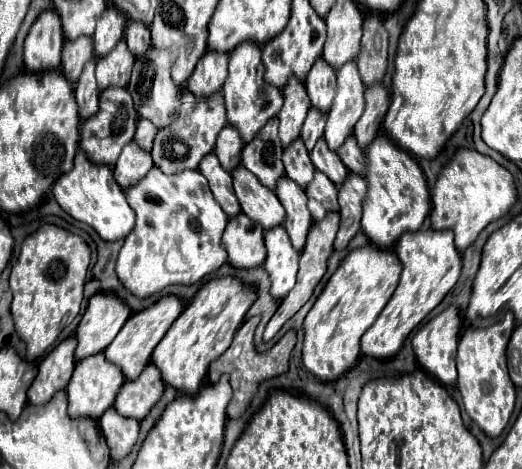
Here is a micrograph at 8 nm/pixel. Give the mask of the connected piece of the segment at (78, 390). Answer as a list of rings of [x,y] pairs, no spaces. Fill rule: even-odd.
[[[96,353],[92,357],[86,357],[82,361],[76,363],[76,371],[72,373],[72,379],[66,387],[66,395],[68,395],[68,415],[72,419],[78,419],[78,417],[92,417],[92,419],[100,419],[100,415],[112,407],[114,399],[116,399],[116,393],[120,391],[124,383],[124,375],[122,371],[108,363],[106,357],[102,353]]]

